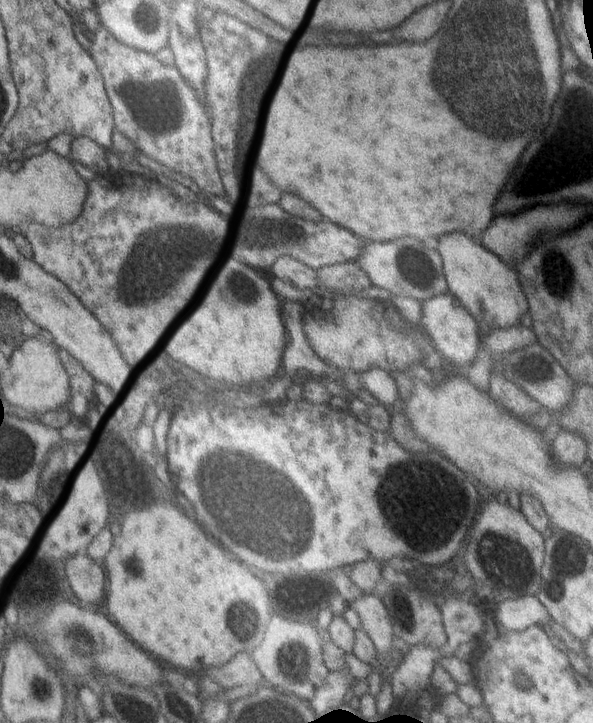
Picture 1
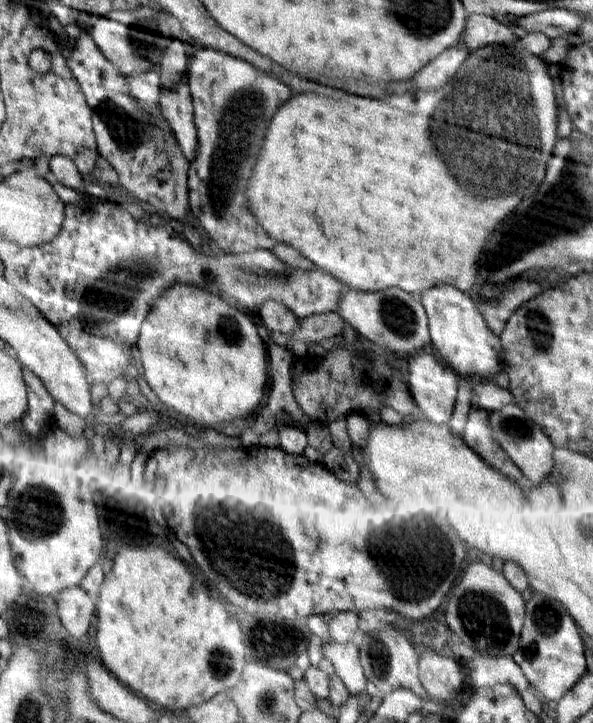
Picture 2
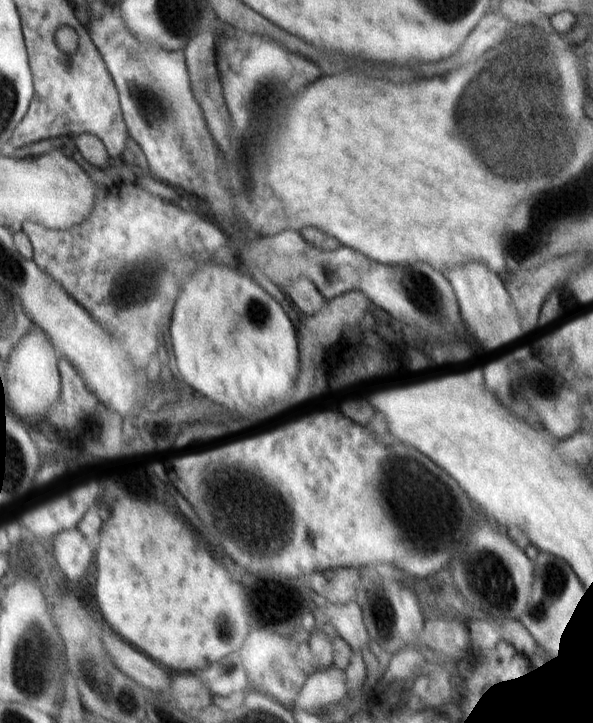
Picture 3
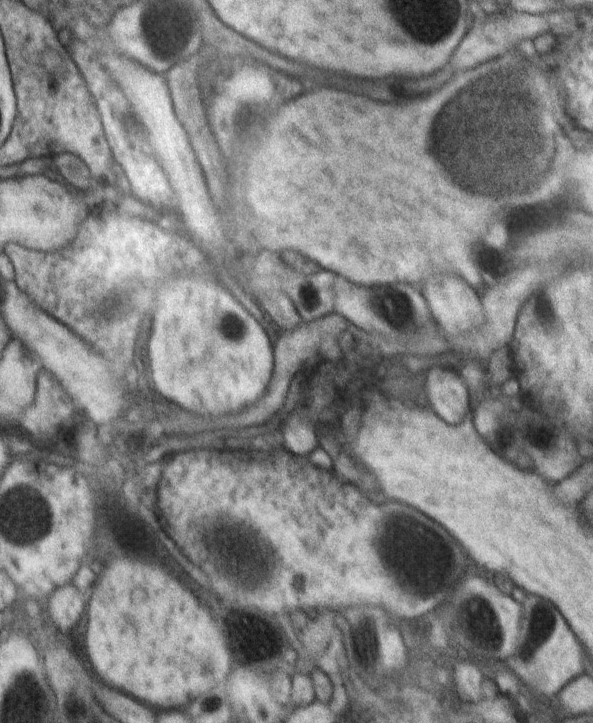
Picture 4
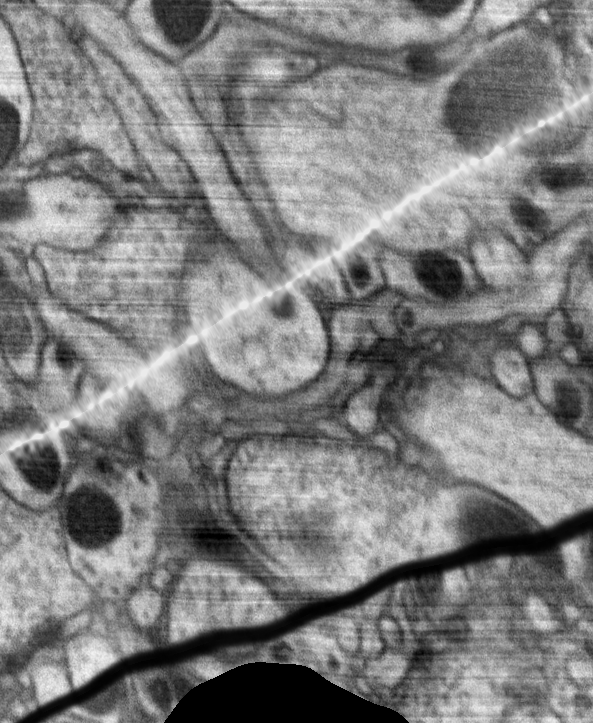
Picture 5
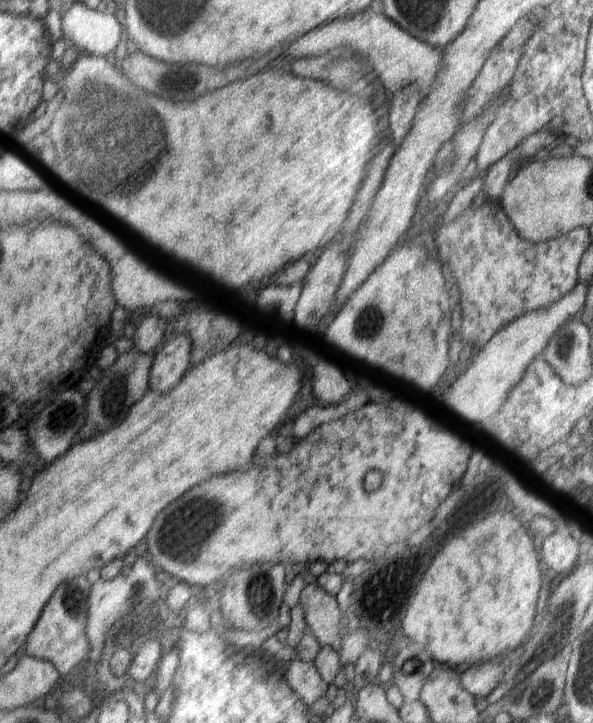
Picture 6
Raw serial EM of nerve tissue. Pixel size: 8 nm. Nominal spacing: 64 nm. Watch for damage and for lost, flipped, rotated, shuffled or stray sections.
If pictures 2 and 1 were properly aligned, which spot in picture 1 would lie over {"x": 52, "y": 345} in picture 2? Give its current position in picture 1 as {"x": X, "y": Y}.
{"x": 90, "y": 328}

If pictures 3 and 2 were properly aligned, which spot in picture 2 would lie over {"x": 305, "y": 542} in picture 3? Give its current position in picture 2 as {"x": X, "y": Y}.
{"x": 302, "y": 587}

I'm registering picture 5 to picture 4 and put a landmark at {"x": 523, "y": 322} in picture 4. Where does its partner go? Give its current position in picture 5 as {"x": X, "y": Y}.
{"x": 576, "y": 283}

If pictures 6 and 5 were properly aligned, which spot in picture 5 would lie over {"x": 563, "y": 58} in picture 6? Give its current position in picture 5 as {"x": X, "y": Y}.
{"x": 47, "y": 80}

